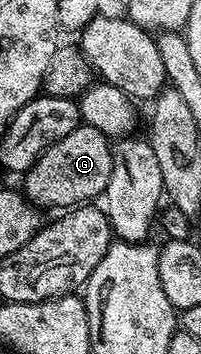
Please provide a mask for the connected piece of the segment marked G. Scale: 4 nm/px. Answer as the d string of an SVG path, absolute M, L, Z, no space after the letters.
M80 124L75 130L68 132L68 136L64 136L64 140L56 140L56 144L49 146L48 149L31 164L30 169L25 171L23 178L26 179L20 183L20 186L26 197L39 208L47 208L46 206L77 208L83 204L93 203L105 195L106 185L112 176L113 159L111 139L107 137L107 135L101 134L96 128Z

